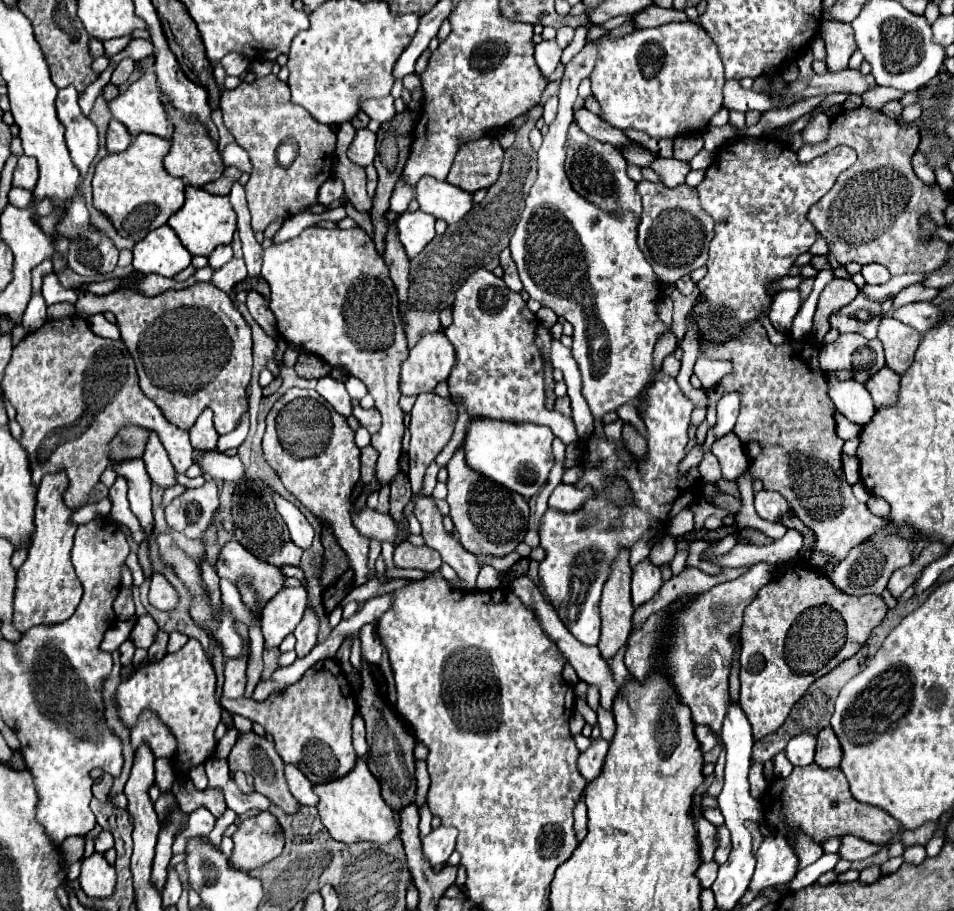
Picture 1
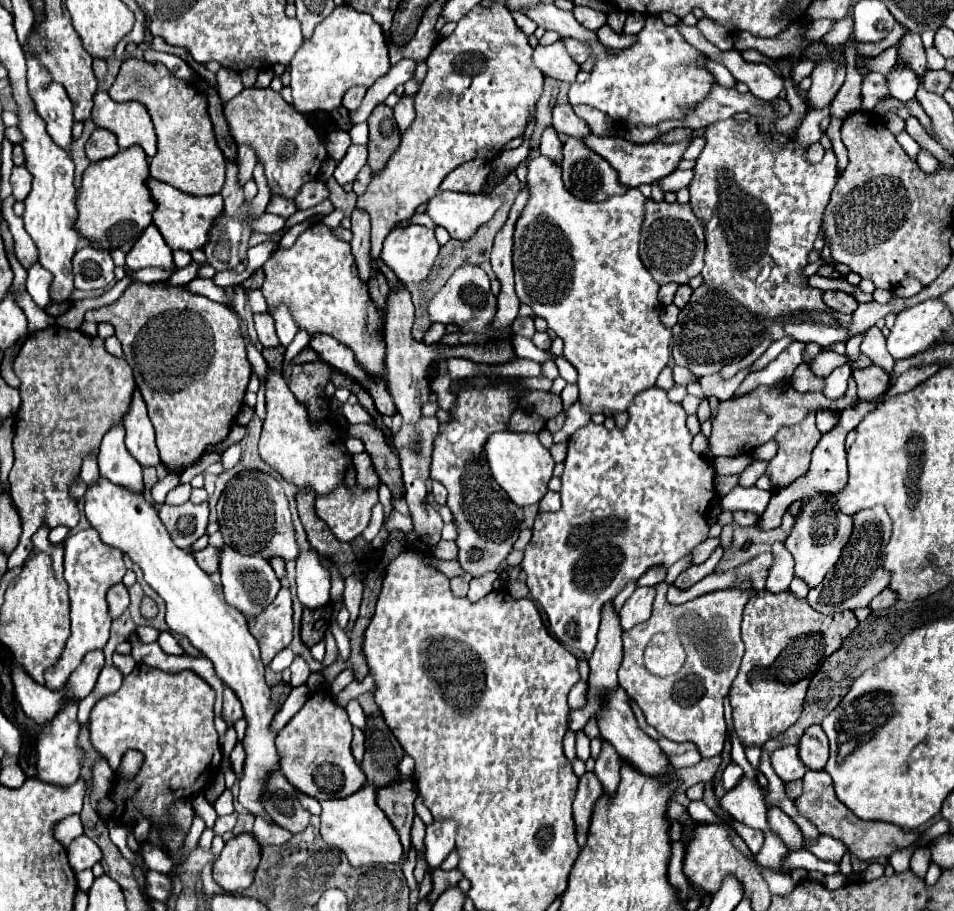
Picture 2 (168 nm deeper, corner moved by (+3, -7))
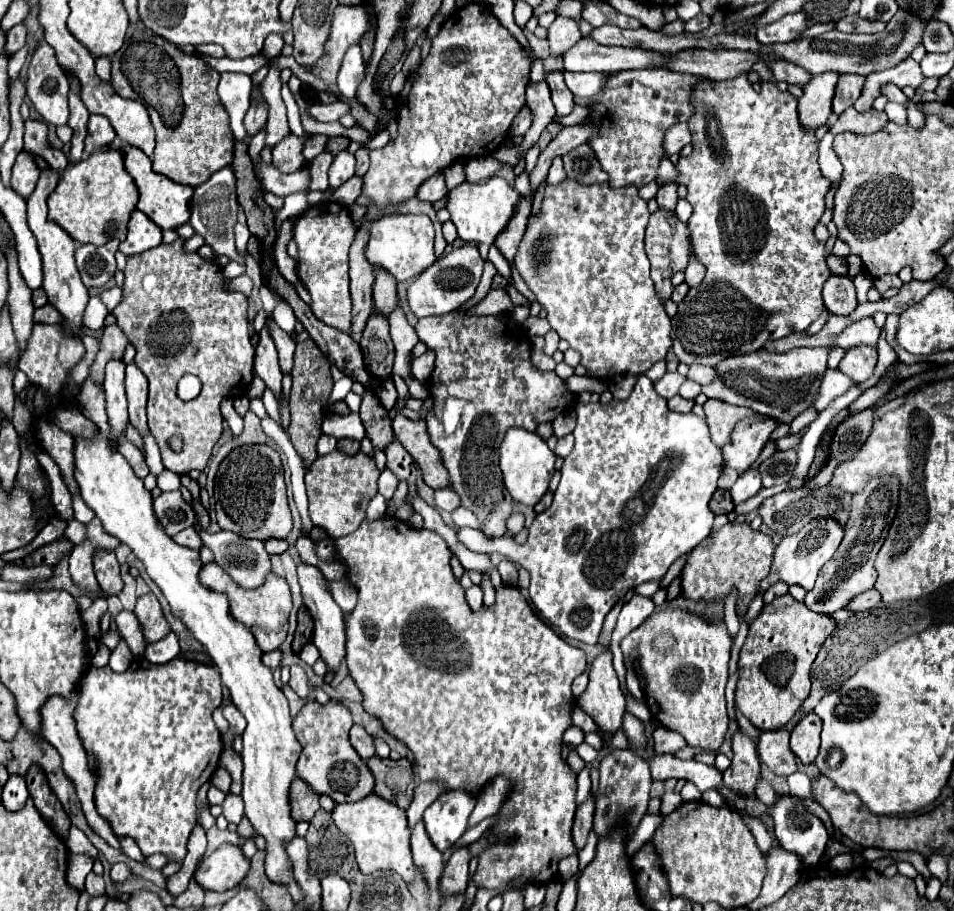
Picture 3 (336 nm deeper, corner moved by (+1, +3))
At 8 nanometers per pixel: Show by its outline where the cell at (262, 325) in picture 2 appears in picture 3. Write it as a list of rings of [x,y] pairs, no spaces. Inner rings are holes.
[[[267,319],[267,325],[271,325],[271,337],[277,345],[279,351],[279,365],[283,373],[291,373],[293,367],[293,351],[295,351],[295,341],[277,327],[277,323],[273,319]]]

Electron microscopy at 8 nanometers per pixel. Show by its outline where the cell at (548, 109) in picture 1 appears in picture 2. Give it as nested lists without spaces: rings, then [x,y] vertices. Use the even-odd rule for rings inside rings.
[[[549,125],[545,127],[543,135],[541,135],[541,153],[553,161],[561,161],[563,153],[561,153],[561,141],[557,137],[557,131]]]

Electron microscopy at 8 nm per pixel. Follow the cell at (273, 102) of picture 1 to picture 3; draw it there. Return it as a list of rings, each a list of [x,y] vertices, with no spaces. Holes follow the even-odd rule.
[[[287,135],[283,141],[279,141],[273,147],[273,165],[281,171],[281,173],[293,173],[299,171],[305,163],[303,157],[303,143],[305,139],[299,139],[295,135]]]

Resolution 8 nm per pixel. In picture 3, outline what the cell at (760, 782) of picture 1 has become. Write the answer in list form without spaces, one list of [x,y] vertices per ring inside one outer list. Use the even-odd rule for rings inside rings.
[[[783,595],[763,607],[763,613],[751,623],[739,655],[741,675],[735,691],[739,711],[755,729],[781,729],[797,713],[811,689],[811,663],[833,629],[835,623],[829,617],[811,613],[805,603],[795,601],[791,595]]]

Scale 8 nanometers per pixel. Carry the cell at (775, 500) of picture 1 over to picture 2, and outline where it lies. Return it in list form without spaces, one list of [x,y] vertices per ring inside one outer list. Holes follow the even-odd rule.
[[[735,487],[719,499],[719,507],[721,511],[751,511],[755,515],[763,515],[769,499],[771,491],[761,491],[757,487]]]

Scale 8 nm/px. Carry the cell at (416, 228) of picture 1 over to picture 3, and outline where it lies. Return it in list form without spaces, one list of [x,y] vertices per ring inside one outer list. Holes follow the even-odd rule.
[[[383,215],[371,221],[369,243],[365,247],[365,259],[373,269],[383,269],[391,273],[397,283],[419,275],[427,265],[435,261],[433,253],[435,229],[427,215]]]

